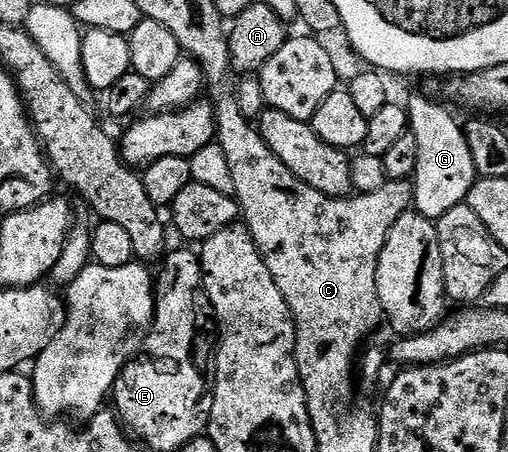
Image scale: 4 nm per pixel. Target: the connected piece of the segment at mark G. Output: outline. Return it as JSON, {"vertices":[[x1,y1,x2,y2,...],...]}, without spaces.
{"vertices":[[413,95,406,102,406,111,409,114,410,132,418,142,418,164,416,173,413,174,412,182,414,210,431,220,439,220,448,209,453,209,455,205,464,202,478,178,477,170,474,169,471,149,468,148,465,131,462,124,457,123,454,117,441,105,431,101,423,95]]}

